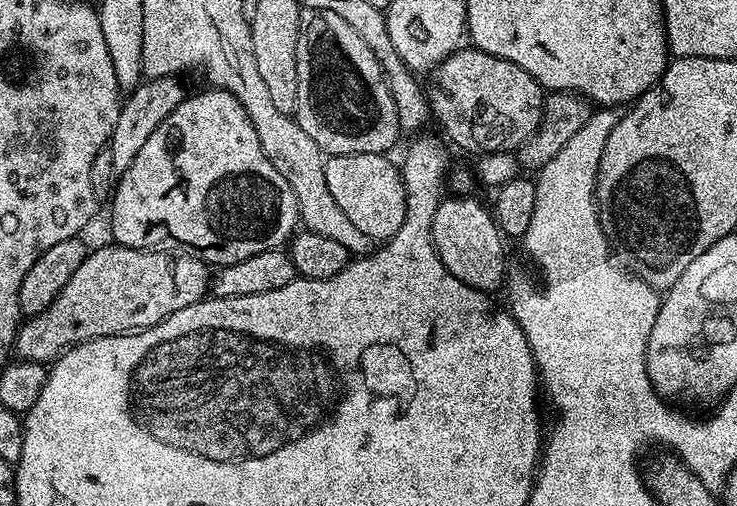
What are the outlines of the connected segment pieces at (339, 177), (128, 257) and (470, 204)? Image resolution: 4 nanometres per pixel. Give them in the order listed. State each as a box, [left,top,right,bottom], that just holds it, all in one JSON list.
[[324,154,408,242],[14,243,210,365],[432,194,506,293]]

